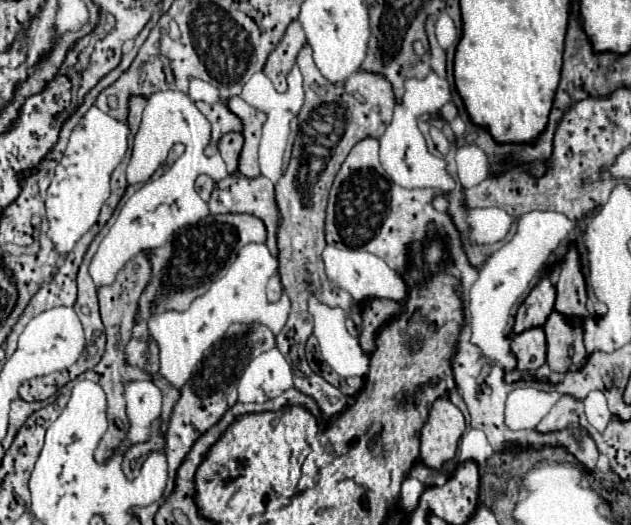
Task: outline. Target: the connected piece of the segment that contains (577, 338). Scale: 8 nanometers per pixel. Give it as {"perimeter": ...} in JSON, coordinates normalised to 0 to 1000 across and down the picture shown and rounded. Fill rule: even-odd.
{"perimeter":[[[876,592],[861,627],[867,638],[867,691],[873,707],[895,710],[930,680],[924,657],[924,627],[918,627],[918,619],[892,611],[892,604]]]}

